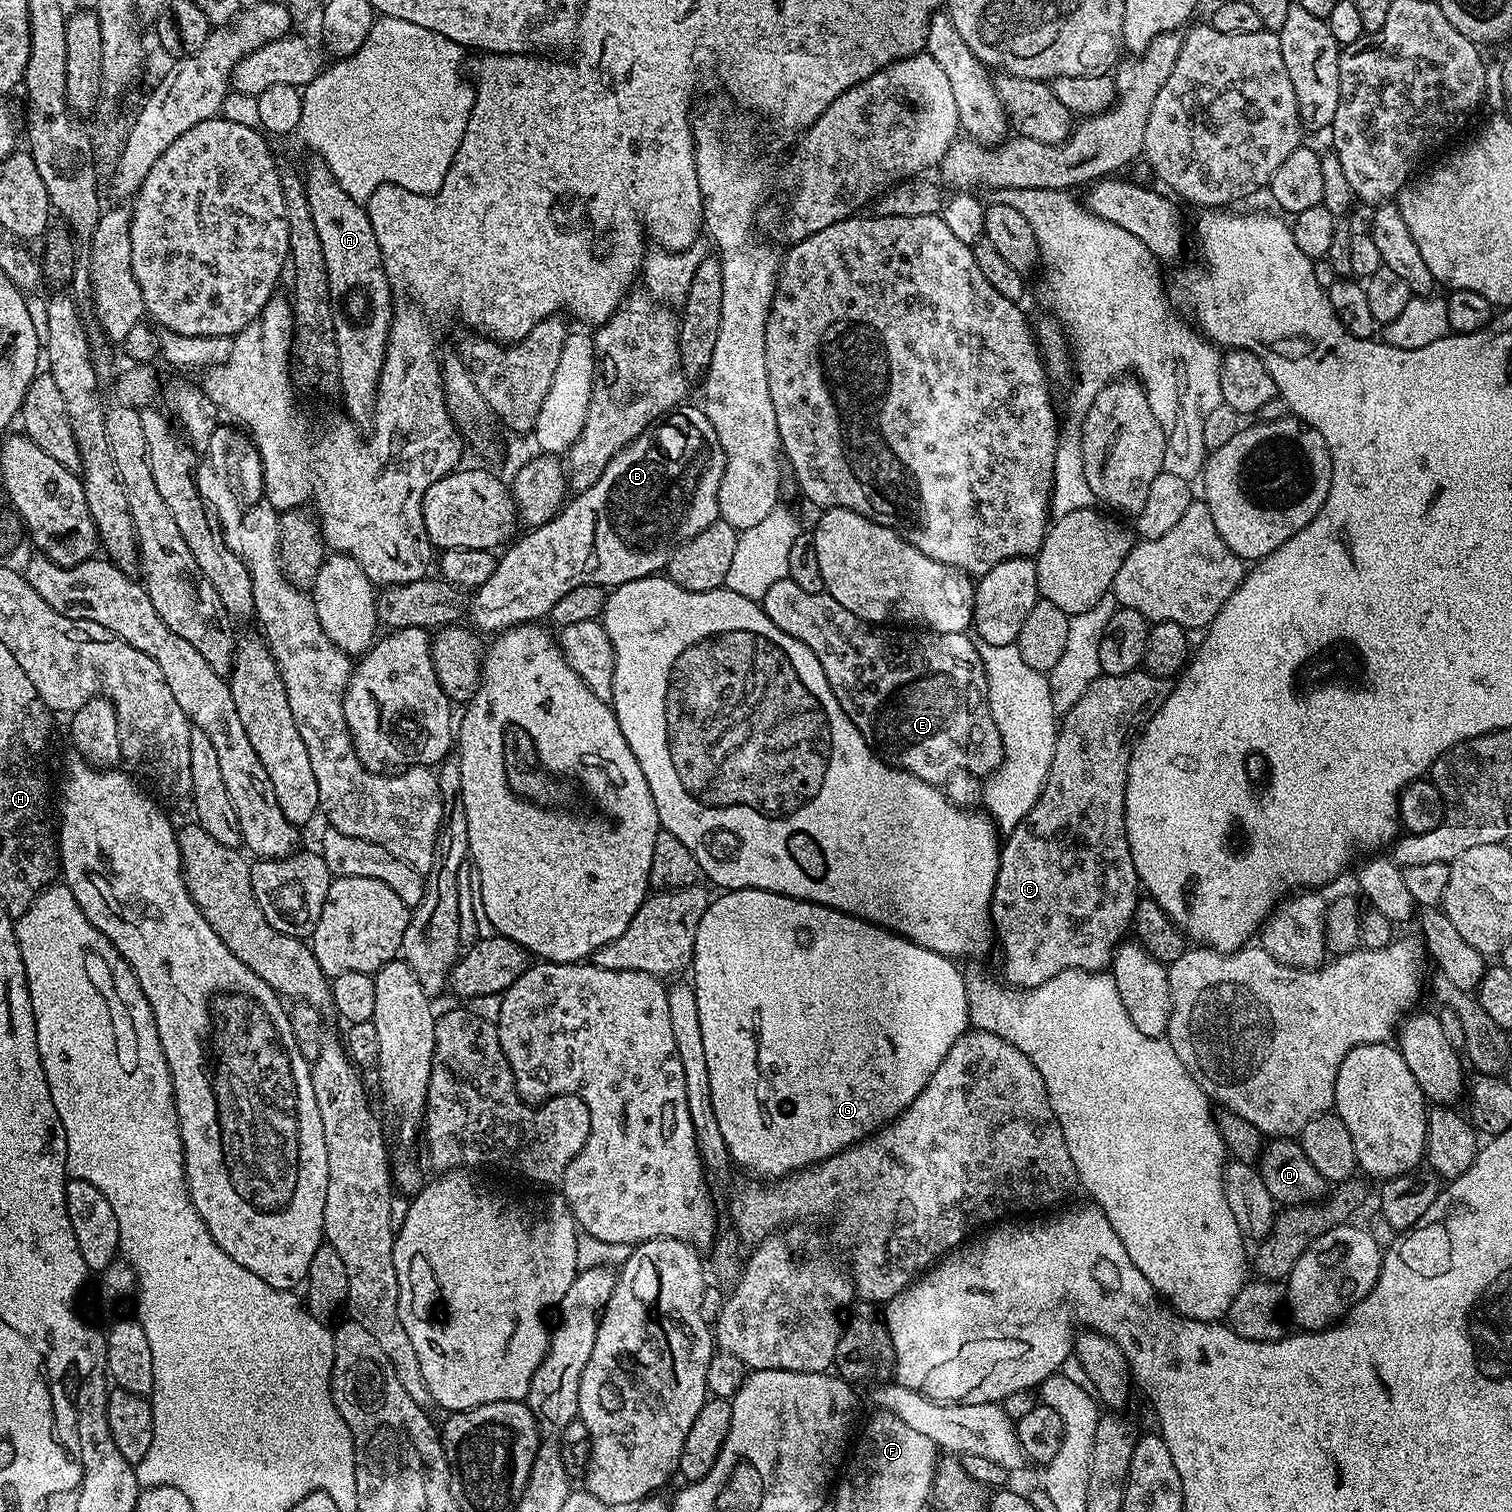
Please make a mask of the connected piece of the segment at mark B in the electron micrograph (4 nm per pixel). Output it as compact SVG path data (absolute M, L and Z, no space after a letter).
M703 407L687 408L673 411L650 434L636 437L606 466L594 486L565 503L545 524L528 530L517 544L509 543L503 549L504 556L502 552L497 559L494 574L475 593L470 611L473 629L499 634L520 624L543 621L555 603L575 587L596 584L611 590L619 584L655 576L667 569L668 559L679 544L685 544L720 519L718 490L728 459Z

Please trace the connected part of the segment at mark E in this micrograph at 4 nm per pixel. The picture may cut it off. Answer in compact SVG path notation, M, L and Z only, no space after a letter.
M789 579L774 582L774 586L770 586L770 590L766 590L762 607L766 615L770 618L770 622L774 622L774 626L778 626L778 630L782 630L786 634L798 638L812 651L814 658L818 658L818 662L826 674L826 682L830 682L830 690L834 694L834 698L838 698L842 710L850 718L850 722L854 722L854 726L862 734L864 741L871 746L872 751L881 760L885 760L887 764L892 765L894 768L901 768L903 772L909 772L926 782L940 786L943 785L944 779L948 775L959 768L970 771L981 778L987 778L1004 761L1002 734L998 734L998 726L994 722L992 711L986 702L988 683L986 682L986 674L984 673L984 663L980 657L980 649L977 641L971 635L963 632L946 634L945 632L933 632L931 630L909 631L904 626L877 626L875 623L858 618L850 610L846 610L846 606L842 606L842 602L838 602L832 596L829 596L827 591L807 592L806 590L802 590L802 586L798 586L794 581Z

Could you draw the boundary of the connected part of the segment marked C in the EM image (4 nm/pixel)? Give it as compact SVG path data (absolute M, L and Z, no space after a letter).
M1137 670L1121 676L1101 674L1093 680L1091 686L1086 690L1086 694L1082 694L1082 698L1078 698L1078 702L1074 702L1071 710L1063 713L1056 734L1054 758L1050 762L1050 770L1042 794L1038 798L1038 802L1032 806L1030 814L1026 814L1026 818L1022 822L1018 822L1018 826L1014 826L1012 832L1007 833L1000 849L1000 869L996 875L996 885L992 891L990 915L994 936L998 941L998 948L1000 944L1001 950L1004 951L1005 978L1003 977L1003 979L1009 985L1023 990L1034 986L1042 986L1042 982L1046 982L1046 978L1054 978L1054 974L1062 974L1062 970L1077 968L1087 972L1102 972L1111 965L1118 945L1125 939L1124 931L1126 933L1129 931L1138 899L1136 888L1138 892L1141 887L1140 878L1136 874L1132 851L1130 850L1128 831L1126 830L1126 814L1124 813L1124 799L1126 798L1126 786L1128 785L1128 763L1132 760L1132 750L1138 733L1151 720L1152 715L1159 710L1162 702L1166 702L1166 698L1172 693L1173 687L1174 684L1171 679L1155 676L1147 670Z

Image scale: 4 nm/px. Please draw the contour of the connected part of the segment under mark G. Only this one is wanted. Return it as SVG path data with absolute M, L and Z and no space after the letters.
M734 888L720 894L717 900L715 897L709 903L706 914L702 914L702 922L698 922L698 934L694 938L694 954L690 968L691 971L696 971L690 980L696 989L698 998L698 1023L702 1026L702 1047L706 1050L706 1067L710 1069L710 1098L714 1098L714 1118L718 1118L718 1127L722 1129L722 1138L726 1138L726 1146L728 1153L732 1155L733 1165L741 1164L746 1171L753 1172L756 1176L764 1176L756 1178L763 1178L768 1182L775 1182L794 1172L800 1172L803 1168L811 1168L812 1165L838 1154L842 1149L849 1148L850 1145L856 1144L860 1140L865 1140L873 1132L880 1131L884 1125L891 1124L896 1117L902 1115L906 1106L910 1106L910 1102L914 1102L914 1098L918 1098L918 1094L922 1094L922 1090L930 1082L934 1070L938 1070L938 1066L942 1066L942 1058L946 1058L946 1054L950 1054L950 1046L954 1046L954 1042L958 1042L961 1034L969 1031L970 1028L962 968L953 957L938 954L926 946L918 946L913 940L908 940L897 932L891 932L888 928L871 924L860 916L851 916L821 904L811 904L809 900L795 900L777 892L767 892L757 888Z

